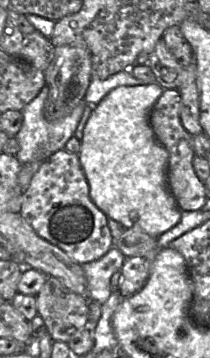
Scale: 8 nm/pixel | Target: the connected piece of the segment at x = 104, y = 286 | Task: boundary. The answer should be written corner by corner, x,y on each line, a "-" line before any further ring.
111,247
101,258
81,264
87,281
87,300
102,305
110,296
111,276
120,271
126,257
116,247

